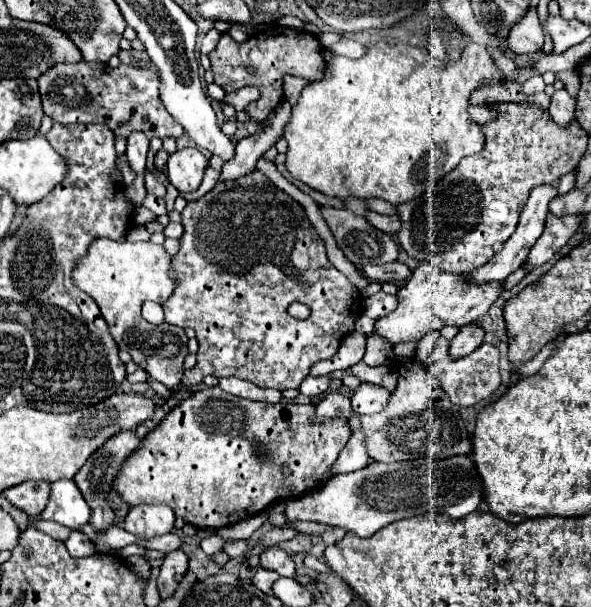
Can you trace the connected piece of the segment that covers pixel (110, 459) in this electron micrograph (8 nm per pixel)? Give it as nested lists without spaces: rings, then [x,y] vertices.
[[[134,431],[116,433],[114,437],[110,437],[110,439],[86,461],[86,465],[84,465],[84,467],[76,473],[76,477],[74,477],[76,485],[80,487],[84,499],[88,501],[88,505],[90,505],[90,509],[92,509],[90,525],[92,525],[96,531],[100,531],[100,533],[104,533],[106,529],[110,529],[110,527],[116,523],[116,513],[114,513],[114,509],[110,507],[106,495],[112,491],[114,479],[116,479],[118,471],[122,469],[124,461],[130,457],[130,453],[134,453],[134,451],[138,449],[138,445],[140,445],[140,439],[136,437]]]

